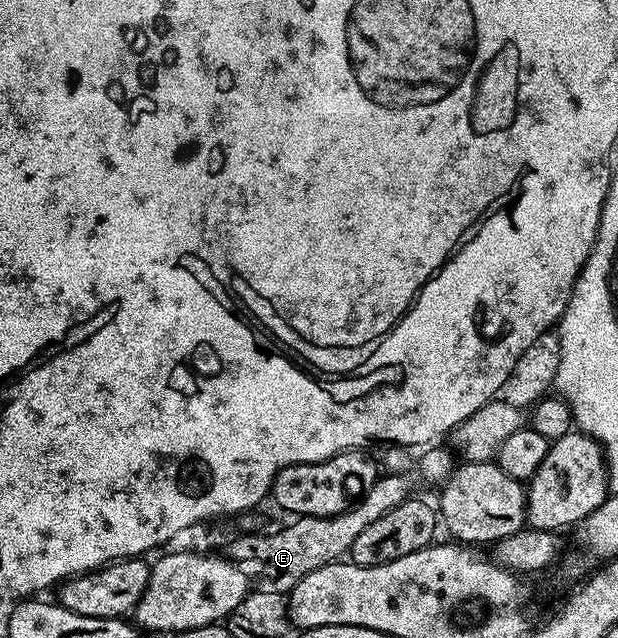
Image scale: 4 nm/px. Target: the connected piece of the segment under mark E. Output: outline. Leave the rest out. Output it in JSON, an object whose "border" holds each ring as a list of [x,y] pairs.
{"border":[[[397,473],[391,474],[390,477],[381,475],[369,493],[356,503],[350,504],[342,513],[337,513],[334,517],[298,516],[290,520],[293,522],[278,533],[248,532],[246,535],[241,535],[245,537],[237,537],[234,541],[232,538],[228,542],[227,556],[230,561],[244,563],[246,566],[257,565],[255,585],[258,590],[288,595],[293,592],[295,583],[303,579],[303,575],[311,575],[311,571],[319,567],[340,562],[344,558],[341,556],[344,553],[346,556],[352,550],[355,539],[359,539],[359,531],[371,527],[375,519],[383,519],[387,511],[399,507],[399,503],[410,500],[410,497],[407,478],[400,477]]]}

